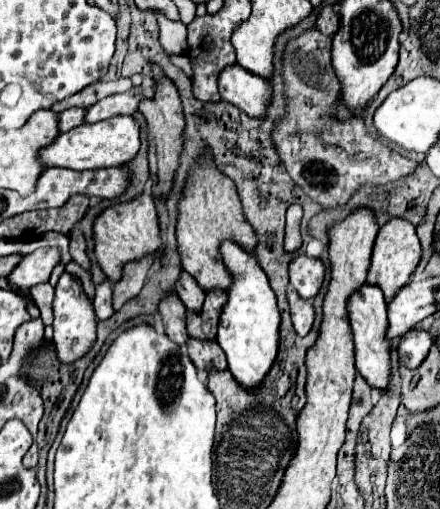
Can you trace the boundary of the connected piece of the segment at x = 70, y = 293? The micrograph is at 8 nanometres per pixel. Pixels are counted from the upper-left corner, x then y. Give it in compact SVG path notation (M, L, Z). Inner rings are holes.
M62 274L54 296L54 346L60 362L74 362L88 352L96 340L96 320L92 300L86 296L80 278L74 274Z

